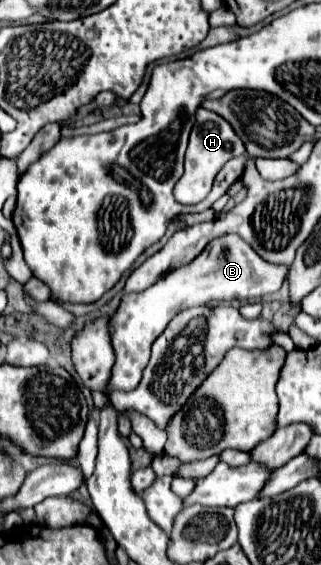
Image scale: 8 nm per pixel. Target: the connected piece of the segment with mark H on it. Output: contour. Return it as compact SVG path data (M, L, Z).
M199 108L197 114L195 114L195 124L193 124L191 138L189 138L189 148L187 148L187 154L185 154L185 174L175 184L175 190L173 190L175 200L181 202L181 204L201 202L209 194L211 184L213 184L217 172L221 170L221 166L227 160L231 160L235 156L241 156L241 154L245 154L245 144L233 132L231 124L225 122L215 112Z

